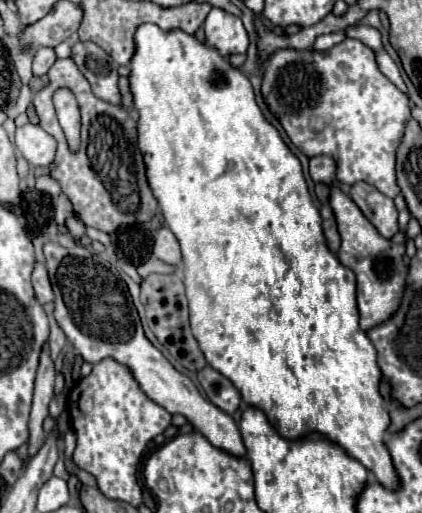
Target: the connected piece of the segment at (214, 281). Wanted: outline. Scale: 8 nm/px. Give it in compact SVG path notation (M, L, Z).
M145 23L137 29L135 43L137 43L137 49L129 65L131 67L129 81L131 81L135 111L139 113L139 121L137 121L139 149L147 165L149 185L153 189L153 195L159 201L165 223L175 233L181 245L185 291L187 291L189 313L191 313L191 329L207 363L213 369L217 369L221 375L225 375L239 389L247 405L261 409L281 437L295 441L311 433L319 433L321 437L339 445L349 457L363 463L367 471L377 479L379 485L383 485L385 489L397 489L401 485L401 479L397 475L397 469L393 467L389 449L385 447L385 433L391 423L391 417L385 411L383 397L379 393L381 369L377 365L377 351L371 339L367 337L367 333L359 327L355 273L349 267L341 265L337 255L333 255L325 243L323 229L321 229L321 215L309 195L299 159L283 143L277 129L265 121L259 105L255 103L255 95L253 95L253 87L249 79L239 69L231 67L227 59L221 57L215 49L211 49L207 43L199 43L193 35L187 35L183 31L165 33L153 23Z

